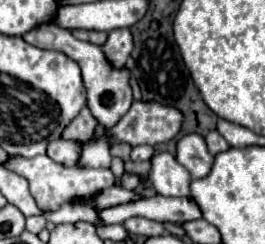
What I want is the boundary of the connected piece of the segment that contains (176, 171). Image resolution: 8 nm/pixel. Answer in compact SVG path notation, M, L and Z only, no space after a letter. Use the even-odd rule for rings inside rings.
M170 153L152 157L152 185L164 197L190 197L190 173Z

